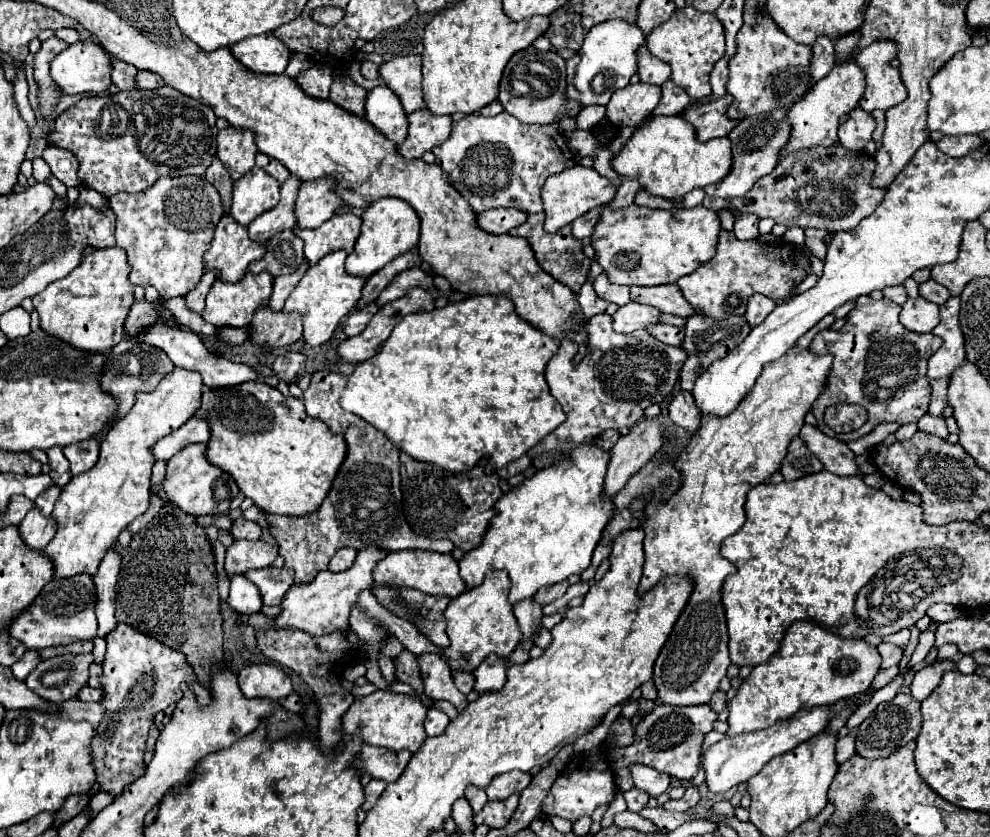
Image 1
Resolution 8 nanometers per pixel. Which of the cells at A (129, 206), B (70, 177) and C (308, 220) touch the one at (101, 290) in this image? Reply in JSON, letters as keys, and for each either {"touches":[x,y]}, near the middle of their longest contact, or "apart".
{"A":{"touches":[128,263]},"B":"apart","C":"apart"}

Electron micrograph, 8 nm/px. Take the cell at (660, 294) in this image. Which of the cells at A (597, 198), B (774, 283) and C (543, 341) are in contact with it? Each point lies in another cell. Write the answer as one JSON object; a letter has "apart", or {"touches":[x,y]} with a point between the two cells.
{"A":"apart","B":{"touches":[687,299]},"C":"apart"}

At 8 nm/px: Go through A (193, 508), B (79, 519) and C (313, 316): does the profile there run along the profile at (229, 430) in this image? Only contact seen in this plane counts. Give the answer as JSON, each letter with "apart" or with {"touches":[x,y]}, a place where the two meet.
{"A":{"touches":[221,468]},"B":{"touches":[200,401]},"C":"apart"}

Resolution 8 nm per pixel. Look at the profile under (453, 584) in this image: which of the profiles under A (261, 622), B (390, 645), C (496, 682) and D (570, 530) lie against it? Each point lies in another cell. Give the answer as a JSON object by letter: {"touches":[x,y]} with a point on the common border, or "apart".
{"A":{"touches":[376,566]},"B":"apart","C":"apart","D":{"touches":[460,575]}}

